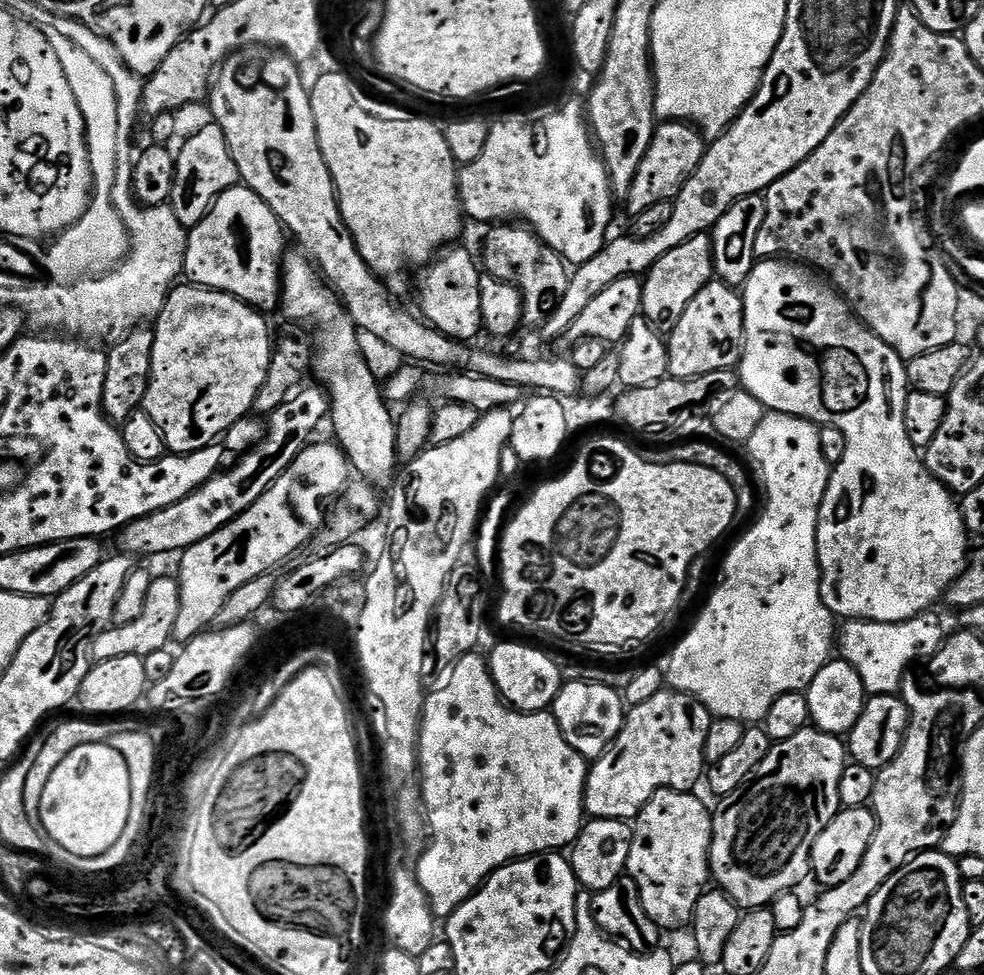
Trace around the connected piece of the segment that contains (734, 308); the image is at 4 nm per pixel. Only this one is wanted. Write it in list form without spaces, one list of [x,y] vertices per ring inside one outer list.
[[[713,278],[698,290],[694,302],[686,306],[678,326],[667,333],[668,376],[674,380],[689,380],[714,370],[732,370],[744,353],[744,298],[733,285]]]

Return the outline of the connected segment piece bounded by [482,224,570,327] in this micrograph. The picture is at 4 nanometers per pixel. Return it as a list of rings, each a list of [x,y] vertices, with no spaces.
[[[502,224],[489,229],[484,242],[483,269],[496,280],[506,281],[516,287],[523,298],[523,323],[528,327],[541,325],[555,308],[569,285],[567,263],[540,240],[540,237],[524,226]]]

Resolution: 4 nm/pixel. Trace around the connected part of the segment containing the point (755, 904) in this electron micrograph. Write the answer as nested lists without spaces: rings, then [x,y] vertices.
[[[815,726],[803,728],[794,738],[777,740],[772,745],[770,754],[762,758],[762,766],[754,770],[754,774],[747,780],[742,787],[734,790],[734,794],[719,797],[717,808],[712,812],[712,845],[708,851],[708,862],[710,865],[710,876],[714,881],[715,887],[721,892],[725,892],[737,906],[744,910],[753,908],[766,908],[772,901],[779,898],[783,892],[790,892],[799,889],[800,883],[804,879],[809,879],[812,871],[812,847],[814,842],[818,842],[818,834],[830,826],[830,822],[840,813],[840,799],[838,798],[838,782],[842,782],[842,770],[844,765],[849,763],[850,757],[846,751],[846,744],[839,736],[832,736],[829,732],[822,732]]]

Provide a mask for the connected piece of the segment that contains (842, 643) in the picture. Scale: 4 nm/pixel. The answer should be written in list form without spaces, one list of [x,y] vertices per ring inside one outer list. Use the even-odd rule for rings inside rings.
[[[935,611],[923,612],[906,622],[874,622],[850,620],[838,632],[838,656],[858,670],[865,693],[873,696],[890,696],[899,693],[905,676],[909,675],[915,660],[927,662],[944,645],[946,631]],[[845,627],[845,628],[844,628]]]

